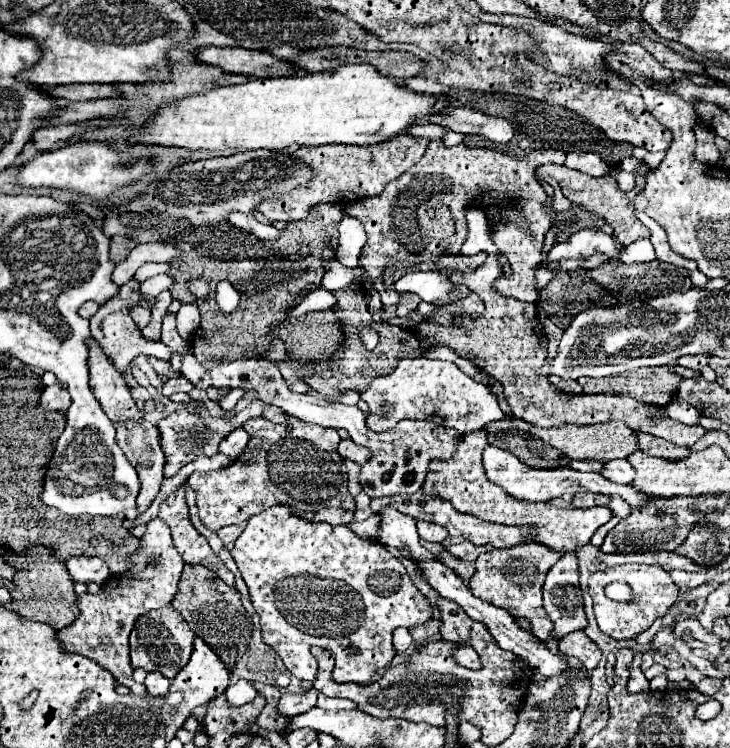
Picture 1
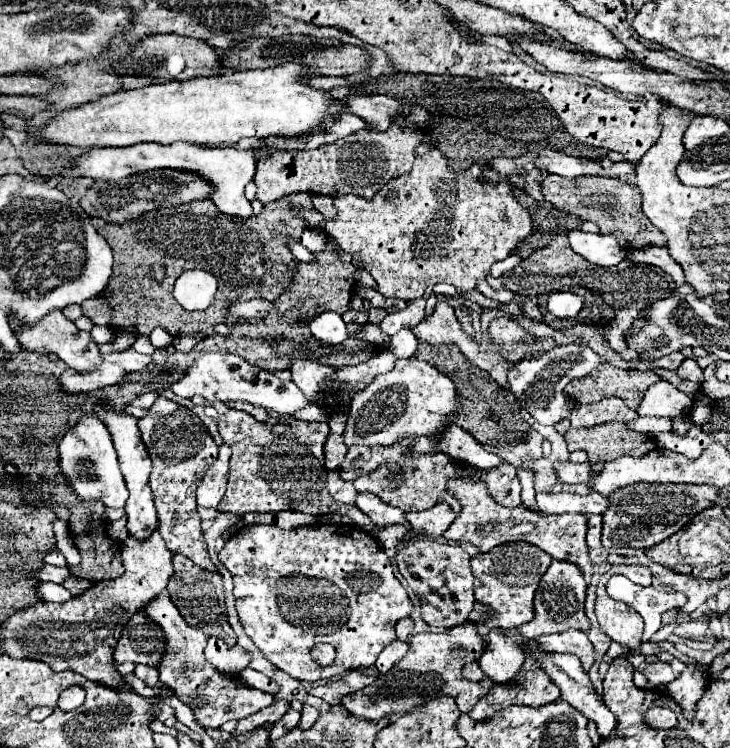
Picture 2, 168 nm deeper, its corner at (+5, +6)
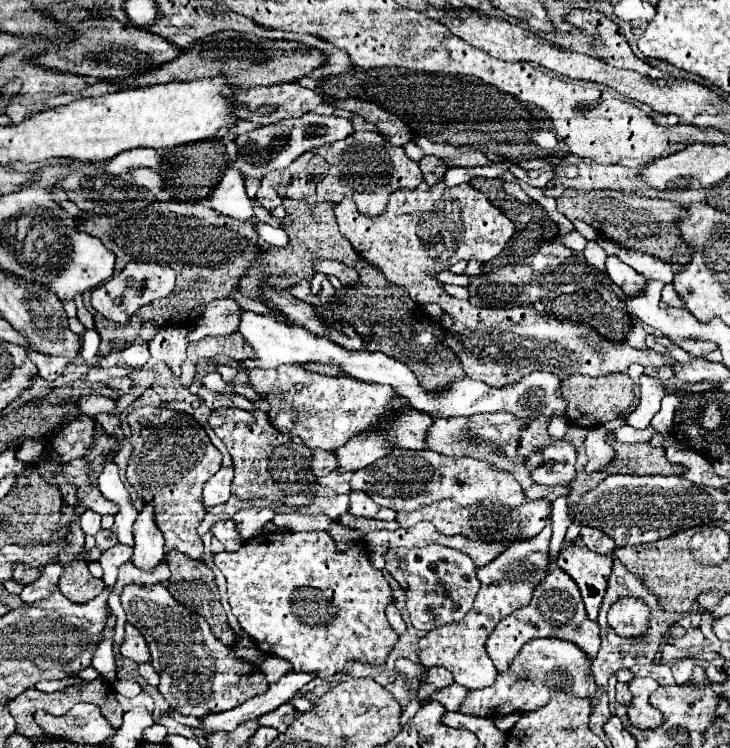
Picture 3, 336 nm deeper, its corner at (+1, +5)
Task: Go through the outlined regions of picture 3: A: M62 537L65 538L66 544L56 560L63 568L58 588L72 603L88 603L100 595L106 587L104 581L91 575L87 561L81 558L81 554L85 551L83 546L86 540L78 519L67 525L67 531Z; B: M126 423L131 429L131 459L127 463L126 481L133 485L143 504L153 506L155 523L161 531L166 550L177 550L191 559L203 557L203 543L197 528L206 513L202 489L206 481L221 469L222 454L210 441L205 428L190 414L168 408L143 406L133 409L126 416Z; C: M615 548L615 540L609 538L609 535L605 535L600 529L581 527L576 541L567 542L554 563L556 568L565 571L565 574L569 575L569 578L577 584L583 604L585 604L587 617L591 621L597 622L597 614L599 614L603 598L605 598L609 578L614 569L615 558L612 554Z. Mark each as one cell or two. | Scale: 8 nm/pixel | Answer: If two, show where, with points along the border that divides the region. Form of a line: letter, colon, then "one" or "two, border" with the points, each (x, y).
A: one
B: one
C: two, border (577, 538), (589, 549), (600, 554), (611, 555)

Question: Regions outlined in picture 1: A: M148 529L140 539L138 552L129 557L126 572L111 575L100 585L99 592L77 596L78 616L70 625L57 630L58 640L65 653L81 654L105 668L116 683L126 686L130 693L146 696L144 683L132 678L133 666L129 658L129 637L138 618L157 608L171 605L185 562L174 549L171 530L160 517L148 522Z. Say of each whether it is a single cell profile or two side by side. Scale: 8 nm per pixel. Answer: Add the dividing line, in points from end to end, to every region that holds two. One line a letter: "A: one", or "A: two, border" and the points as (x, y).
A: one

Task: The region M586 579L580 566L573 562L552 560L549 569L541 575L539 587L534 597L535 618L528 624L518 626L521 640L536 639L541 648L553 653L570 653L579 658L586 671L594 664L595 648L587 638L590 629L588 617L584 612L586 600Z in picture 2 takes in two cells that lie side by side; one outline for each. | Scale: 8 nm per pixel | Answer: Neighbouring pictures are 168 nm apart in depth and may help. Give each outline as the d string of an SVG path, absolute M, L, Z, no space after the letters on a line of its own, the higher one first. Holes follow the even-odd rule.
M552 560L549 569L541 575L539 587L534 597L535 618L528 624L518 626L521 640L537 639L540 636L563 632L571 628L586 632L590 629L588 617L584 612L586 600L586 579L580 566L573 562Z
M571 628L563 632L540 636L536 639L541 648L553 653L570 653L579 658L586 671L594 664L595 648L587 632Z

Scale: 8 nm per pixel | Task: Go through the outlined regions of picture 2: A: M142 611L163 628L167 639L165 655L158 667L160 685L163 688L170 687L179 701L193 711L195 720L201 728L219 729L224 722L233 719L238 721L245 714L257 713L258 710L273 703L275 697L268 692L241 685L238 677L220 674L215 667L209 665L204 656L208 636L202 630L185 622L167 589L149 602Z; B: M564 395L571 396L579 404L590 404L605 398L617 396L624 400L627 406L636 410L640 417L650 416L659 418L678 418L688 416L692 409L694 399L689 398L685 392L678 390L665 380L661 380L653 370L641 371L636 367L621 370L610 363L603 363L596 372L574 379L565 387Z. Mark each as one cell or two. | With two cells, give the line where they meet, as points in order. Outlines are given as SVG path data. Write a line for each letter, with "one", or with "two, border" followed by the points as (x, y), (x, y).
A: one
B: two, border (660, 379), (644, 392), (636, 410)

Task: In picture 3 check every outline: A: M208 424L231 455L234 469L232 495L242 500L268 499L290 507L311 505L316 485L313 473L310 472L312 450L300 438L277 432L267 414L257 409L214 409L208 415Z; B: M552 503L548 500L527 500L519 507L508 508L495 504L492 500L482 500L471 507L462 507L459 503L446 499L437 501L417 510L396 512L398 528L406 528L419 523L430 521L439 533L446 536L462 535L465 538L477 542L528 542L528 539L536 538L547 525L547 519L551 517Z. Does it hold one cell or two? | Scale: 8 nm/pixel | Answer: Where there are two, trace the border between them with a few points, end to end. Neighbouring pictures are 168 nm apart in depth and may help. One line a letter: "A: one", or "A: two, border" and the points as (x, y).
A: one
B: one

